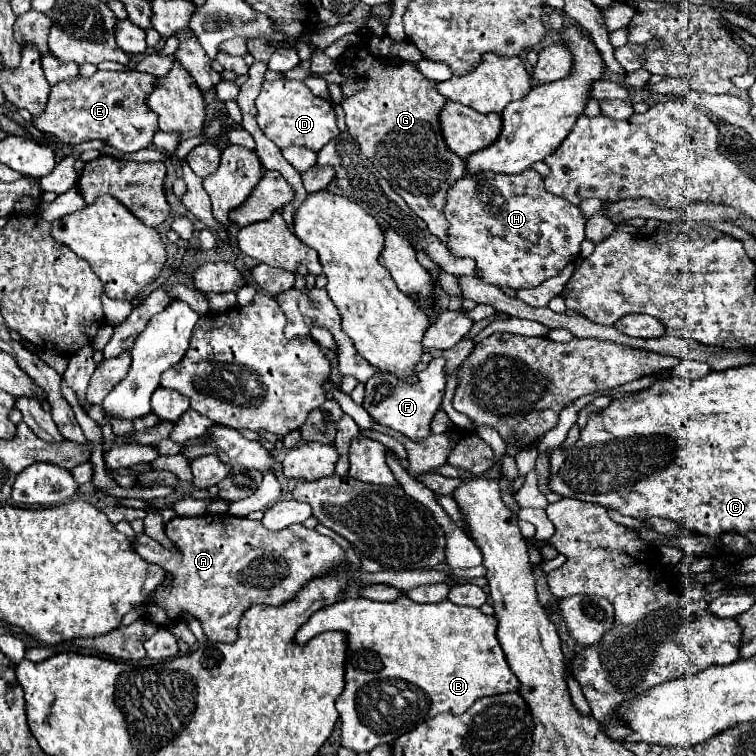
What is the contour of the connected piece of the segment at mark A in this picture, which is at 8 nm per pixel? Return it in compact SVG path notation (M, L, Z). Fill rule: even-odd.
M204 514L196 518L184 518L176 516L166 524L166 536L176 544L180 554L172 554L166 548L162 548L156 540L152 540L146 534L136 536L136 552L152 562L162 566L166 572L174 574L174 582L168 588L158 588L146 604L140 608L144 610L146 618L154 622L156 626L168 628L172 622L176 622L176 616L180 612L190 612L194 618L200 620L204 632L208 634L210 642L234 642L238 638L238 622L244 614L244 610L252 604L272 604L280 606L288 598L294 598L296 592L312 578L324 576L324 574L338 574L348 572L352 576L348 560L344 550L328 536L322 536L316 530L308 530L302 524L292 524L284 530L272 532L264 528L260 520L250 518L238 518L232 514Z

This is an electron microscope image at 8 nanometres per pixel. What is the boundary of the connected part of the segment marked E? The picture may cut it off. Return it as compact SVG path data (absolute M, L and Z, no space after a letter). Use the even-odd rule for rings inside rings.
M98 70L90 78L84 78L84 76L70 78L68 82L60 82L60 84L52 86L46 112L38 118L32 118L32 122L40 132L54 134L58 140L62 140L66 144L82 144L88 140L106 140L110 146L114 146L120 152L138 152L152 144L152 136L158 130L156 114L146 104L146 98L154 90L156 82L158 82L156 76L140 74L136 70L124 70L124 72L100 72Z

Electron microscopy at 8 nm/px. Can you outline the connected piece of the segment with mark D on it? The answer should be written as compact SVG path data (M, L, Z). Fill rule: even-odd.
M276 80L276 82L264 82L258 98L256 98L256 122L260 130L278 146L304 146L310 150L324 148L336 134L340 134L336 126L336 112L332 104L316 94L310 92L310 88L304 86L304 82L296 80Z

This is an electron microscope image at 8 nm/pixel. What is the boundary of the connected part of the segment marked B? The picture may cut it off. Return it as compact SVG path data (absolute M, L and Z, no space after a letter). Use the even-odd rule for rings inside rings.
M362 596L344 598L328 608L310 616L310 620L296 632L296 642L304 644L314 634L326 630L348 632L346 656L346 688L336 700L336 710L342 720L342 746L348 750L370 752L378 744L392 744L396 738L414 730L426 718L448 712L454 716L464 714L476 700L504 692L518 692L520 682L512 674L506 656L496 638L498 622L486 616L480 608L456 606L448 600L434 604L416 604L408 596L394 602L374 602Z

